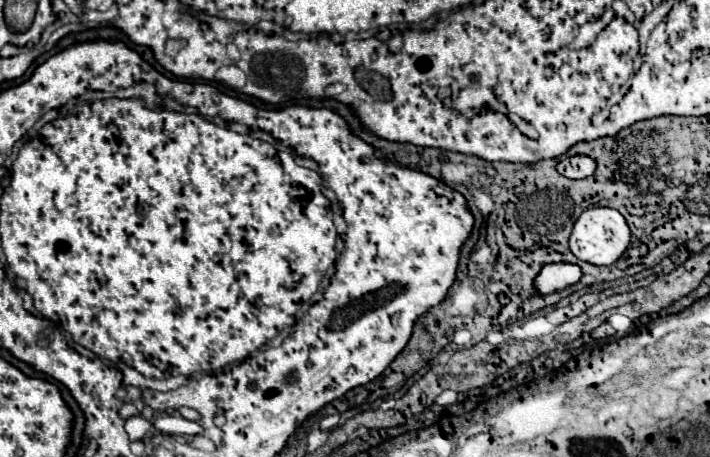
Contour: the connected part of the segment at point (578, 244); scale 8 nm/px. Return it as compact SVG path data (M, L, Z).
M594 207L586 209L578 221L574 223L574 229L570 233L570 249L572 253L586 263L592 265L612 265L630 245L630 229L626 219L620 215L620 211L610 207Z

